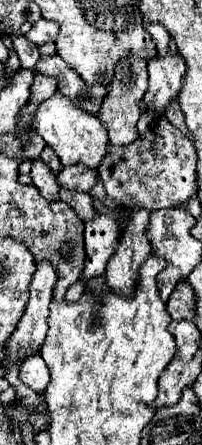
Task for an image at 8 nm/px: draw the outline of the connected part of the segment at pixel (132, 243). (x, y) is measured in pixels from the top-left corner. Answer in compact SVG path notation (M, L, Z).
M133 210L131 218L125 222L125 230L119 248L107 264L107 284L111 290L121 294L131 294L135 288L135 278L139 266L151 254L151 242L147 238L149 210Z

